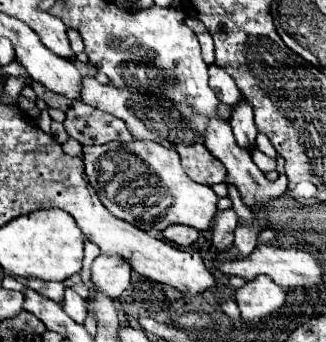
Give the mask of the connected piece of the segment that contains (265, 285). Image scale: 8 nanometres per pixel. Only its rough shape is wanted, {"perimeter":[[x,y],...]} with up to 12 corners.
{"perimeter":[[271,278],[237,290],[245,322],[265,320],[285,306],[285,290]]}

